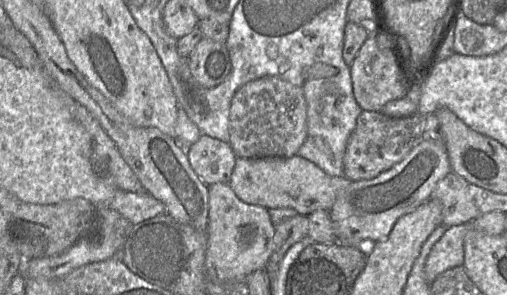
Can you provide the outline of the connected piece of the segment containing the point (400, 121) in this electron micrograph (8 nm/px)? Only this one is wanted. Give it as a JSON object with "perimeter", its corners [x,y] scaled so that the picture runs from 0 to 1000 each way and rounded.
{"perimeter":[[[718,376],[704,400],[702,427],[692,451],[677,536],[677,597],[692,614],[726,610],[765,576],[791,546],[809,508],[832,481],[832,447],[840,390],[821,380],[805,397],[769,397],[750,376]]]}

